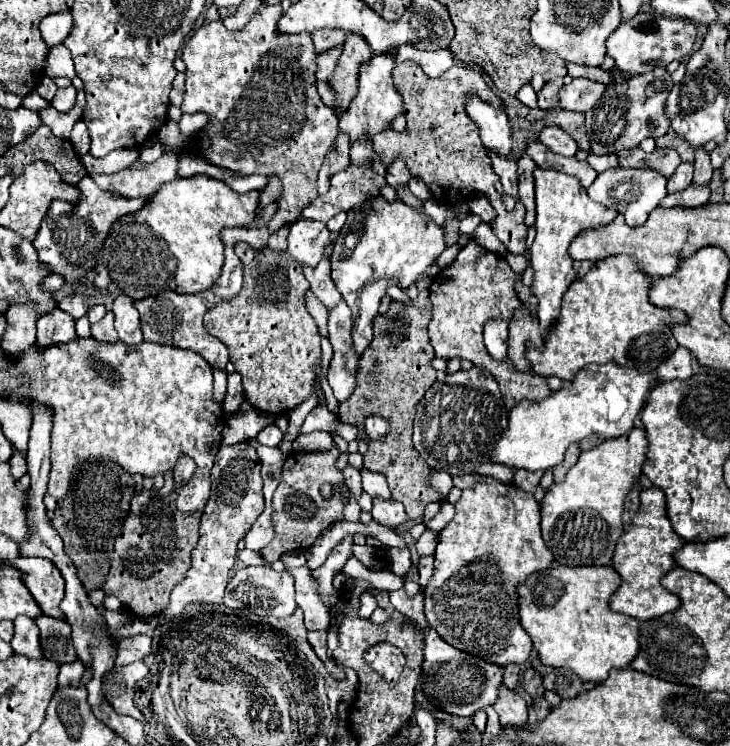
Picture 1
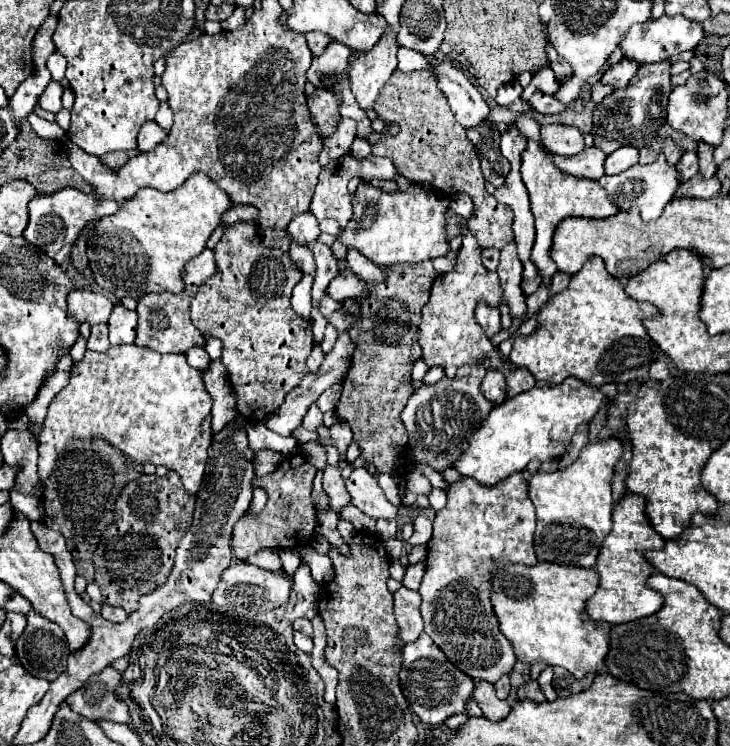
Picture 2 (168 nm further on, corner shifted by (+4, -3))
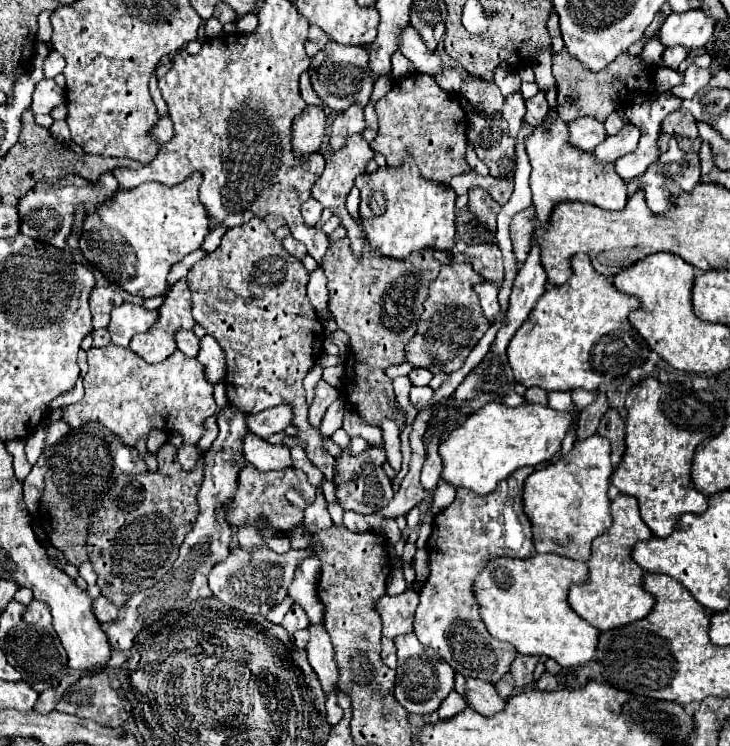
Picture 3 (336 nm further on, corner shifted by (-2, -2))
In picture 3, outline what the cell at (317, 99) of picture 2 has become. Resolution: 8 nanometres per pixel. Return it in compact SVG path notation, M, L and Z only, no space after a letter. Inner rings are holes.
M307 105L303 113L293 119L293 151L299 155L319 151L327 129L327 115L321 105Z

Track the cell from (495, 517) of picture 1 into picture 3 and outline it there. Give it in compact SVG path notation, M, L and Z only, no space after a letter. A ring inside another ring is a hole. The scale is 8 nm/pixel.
M523 467L517 475L505 479L497 491L485 497L473 495L469 489L457 489L455 501L433 521L433 533L427 541L431 573L419 591L421 603L415 613L415 635L463 677L497 683L511 669L511 663L517 657L511 643L501 643L489 635L479 613L473 581L481 573L481 567L485 569L489 559L531 557L533 531L527 513L523 513L523 483L531 471L531 467ZM511 537L521 537L517 539L521 543L517 547L509 545L507 541L513 541Z

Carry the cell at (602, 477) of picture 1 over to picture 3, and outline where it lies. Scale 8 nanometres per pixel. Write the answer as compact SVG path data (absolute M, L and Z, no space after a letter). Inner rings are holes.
M595 435L575 443L569 455L557 463L533 471L523 487L525 513L533 525L533 543L537 553L555 553L561 557L589 561L591 543L595 537L611 527L611 499L607 489L611 485L611 443Z

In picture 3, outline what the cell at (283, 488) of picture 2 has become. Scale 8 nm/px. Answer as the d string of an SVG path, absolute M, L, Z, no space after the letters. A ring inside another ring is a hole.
M253 465L243 467L239 475L239 489L237 495L233 497L233 507L229 507L229 523L235 527L251 523L257 531L261 531L263 529L261 521L265 521L267 527L281 533L289 533L291 529L303 525L303 515L305 515L305 509L295 507L287 501L285 495L289 489L297 489L305 497L305 505L311 505L315 501L315 487L307 481L307 475L301 469L289 467L281 471L261 473Z

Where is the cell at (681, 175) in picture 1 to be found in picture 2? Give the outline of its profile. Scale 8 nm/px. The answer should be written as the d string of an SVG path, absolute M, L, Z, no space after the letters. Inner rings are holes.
M685 152L683 158L677 164L677 170L681 172L683 180L693 178L699 172L699 162L697 162L697 152Z

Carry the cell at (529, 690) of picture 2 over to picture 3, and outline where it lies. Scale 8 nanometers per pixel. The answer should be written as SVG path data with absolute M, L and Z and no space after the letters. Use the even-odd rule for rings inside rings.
M543 673L541 679L535 683L535 689L539 691L555 691L557 689L557 679L551 675L551 673Z

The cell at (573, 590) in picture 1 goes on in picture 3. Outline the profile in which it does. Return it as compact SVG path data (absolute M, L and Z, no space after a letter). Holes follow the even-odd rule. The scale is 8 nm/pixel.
M533 553L527 559L491 559L475 579L475 595L479 599L487 631L495 639L511 643L517 653L539 657L547 655L561 667L587 665L595 659L599 631L581 619L567 601L569 589L585 583L587 575L587 563L553 553Z

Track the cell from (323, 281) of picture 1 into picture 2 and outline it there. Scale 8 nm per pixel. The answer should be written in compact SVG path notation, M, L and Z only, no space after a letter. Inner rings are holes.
M291 242L289 246L289 256L291 260L297 264L297 268L303 272L303 274L315 274L315 262L313 262L313 254L307 246L301 246L301 244L295 244Z

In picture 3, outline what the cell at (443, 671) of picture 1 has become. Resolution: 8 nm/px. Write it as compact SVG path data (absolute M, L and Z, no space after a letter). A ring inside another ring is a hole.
M399 635L395 639L397 647L397 687L395 687L395 699L409 711L419 715L431 715L439 709L443 699L455 689L455 671L429 647L423 647L419 639L409 635Z

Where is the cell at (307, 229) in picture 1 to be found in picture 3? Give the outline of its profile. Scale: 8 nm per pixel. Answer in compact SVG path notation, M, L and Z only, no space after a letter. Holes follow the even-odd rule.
M311 197L311 199L301 207L301 213L303 213L305 225L307 225L307 227L315 227L315 223L317 223L319 217L321 217L321 211L323 211L321 203L317 203L317 201Z

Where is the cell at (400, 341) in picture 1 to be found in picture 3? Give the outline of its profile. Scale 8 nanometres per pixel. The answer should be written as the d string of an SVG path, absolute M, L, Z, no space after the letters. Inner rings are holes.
M345 237L331 241L325 253L325 265L321 267L327 275L331 315L351 341L345 363L347 401L365 423L379 425L383 419L391 419L403 429L405 411L395 399L393 381L385 375L385 369L405 361L405 345L411 341L411 335L417 333L417 321L423 313L429 285L441 271L441 261L433 257L433 251L421 251L421 255L409 255L409 259L397 261L373 251L367 243L363 259L357 261Z

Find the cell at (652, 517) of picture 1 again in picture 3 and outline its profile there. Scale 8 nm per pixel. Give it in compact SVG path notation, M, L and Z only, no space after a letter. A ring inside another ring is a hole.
M619 495L617 499L611 501L611 515L613 515L613 525L593 541L591 559L587 563L589 565L587 583L579 587L571 587L569 591L571 609L599 631L623 627L637 619L643 619L645 615L649 615L649 611L655 605L655 597L647 593L643 587L645 571L631 559L631 551L635 543L653 537L651 529L645 525L645 521L639 515L637 499L629 495Z

